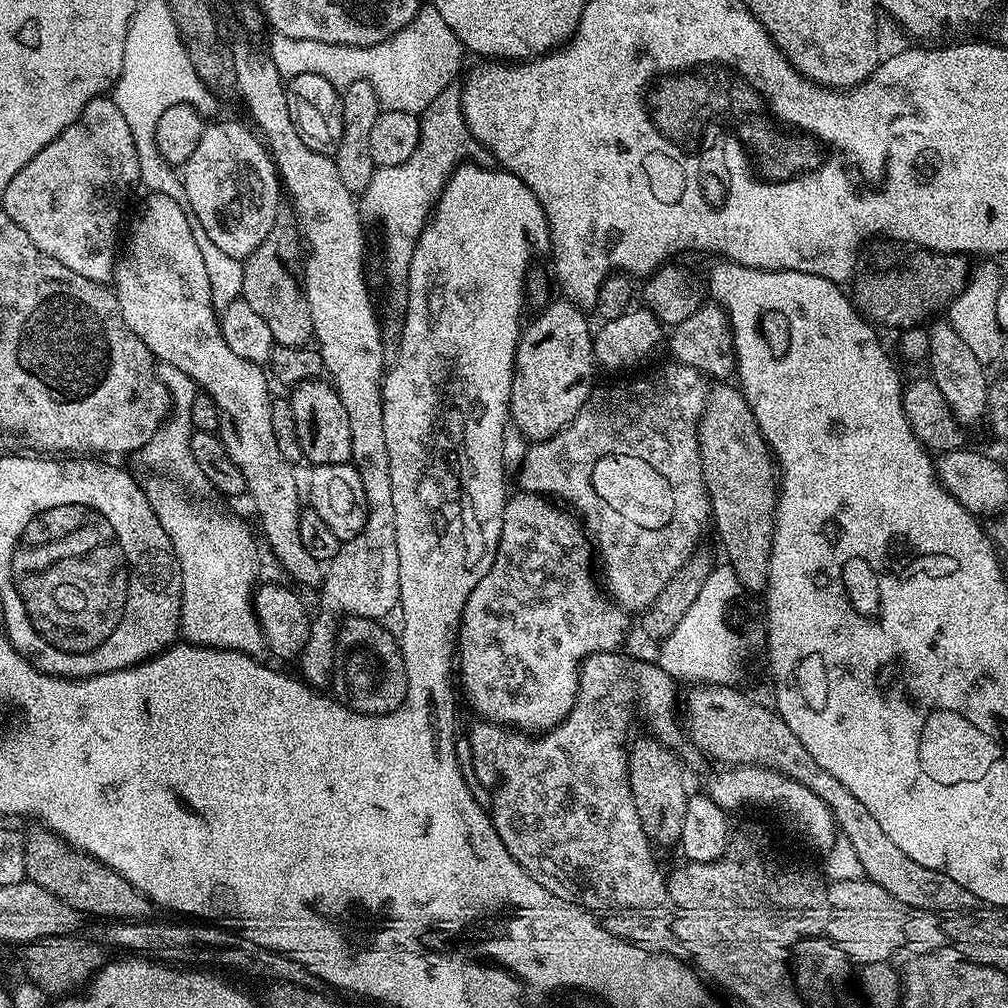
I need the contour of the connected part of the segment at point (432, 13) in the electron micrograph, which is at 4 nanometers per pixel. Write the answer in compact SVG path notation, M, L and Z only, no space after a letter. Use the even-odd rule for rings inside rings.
M430 2L421 7L420 13L405 28L374 46L338 46L330 42L313 42L310 38L286 38L286 34L277 32L272 32L269 37L266 52L274 66L278 66L280 76L318 74L318 78L326 78L326 82L338 90L365 80L374 86L374 94L386 112L424 112L426 106L430 106L430 102L461 75L460 63L466 57L464 45Z

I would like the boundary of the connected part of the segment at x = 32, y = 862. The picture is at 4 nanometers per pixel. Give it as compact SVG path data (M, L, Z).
M36 826L32 833L24 836L24 874L42 886L42 890L50 890L50 894L62 898L62 902L85 917L105 916L103 919L108 922L135 922L149 919L154 912L152 901L130 886L126 878L110 870L102 861L73 848L43 826Z

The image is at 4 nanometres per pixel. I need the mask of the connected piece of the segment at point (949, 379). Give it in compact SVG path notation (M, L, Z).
M941 318L931 321L928 331L928 354L926 364L932 367L930 378L942 390L942 398L950 406L954 418L960 424L971 426L980 419L988 416L988 390L990 387L990 375L988 376L986 364L978 360L973 353L962 342L961 335L954 330L954 326L949 324L947 319Z

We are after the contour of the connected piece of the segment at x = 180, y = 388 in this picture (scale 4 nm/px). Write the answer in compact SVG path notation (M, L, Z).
M157 363L156 374L158 382L166 388L168 396L172 399L172 407L168 410L164 425L150 438L150 442L146 442L146 446L140 449L138 459L156 475L142 480L142 487L148 494L148 501L158 522L162 522L162 530L166 530L166 538L170 538L172 553L180 564L180 627L183 639L190 644L201 644L204 648L225 648L247 656L263 657L266 652L264 635L256 611L252 609L252 597L258 587L256 575L260 572L260 552L256 549L256 540L252 537L251 530L238 517L227 516L208 504L199 504L188 497L188 492L180 480L201 479L198 466L194 462L194 454L190 454L190 438L194 431L190 422L190 406L194 406L198 389L189 376L178 370L178 366Z

